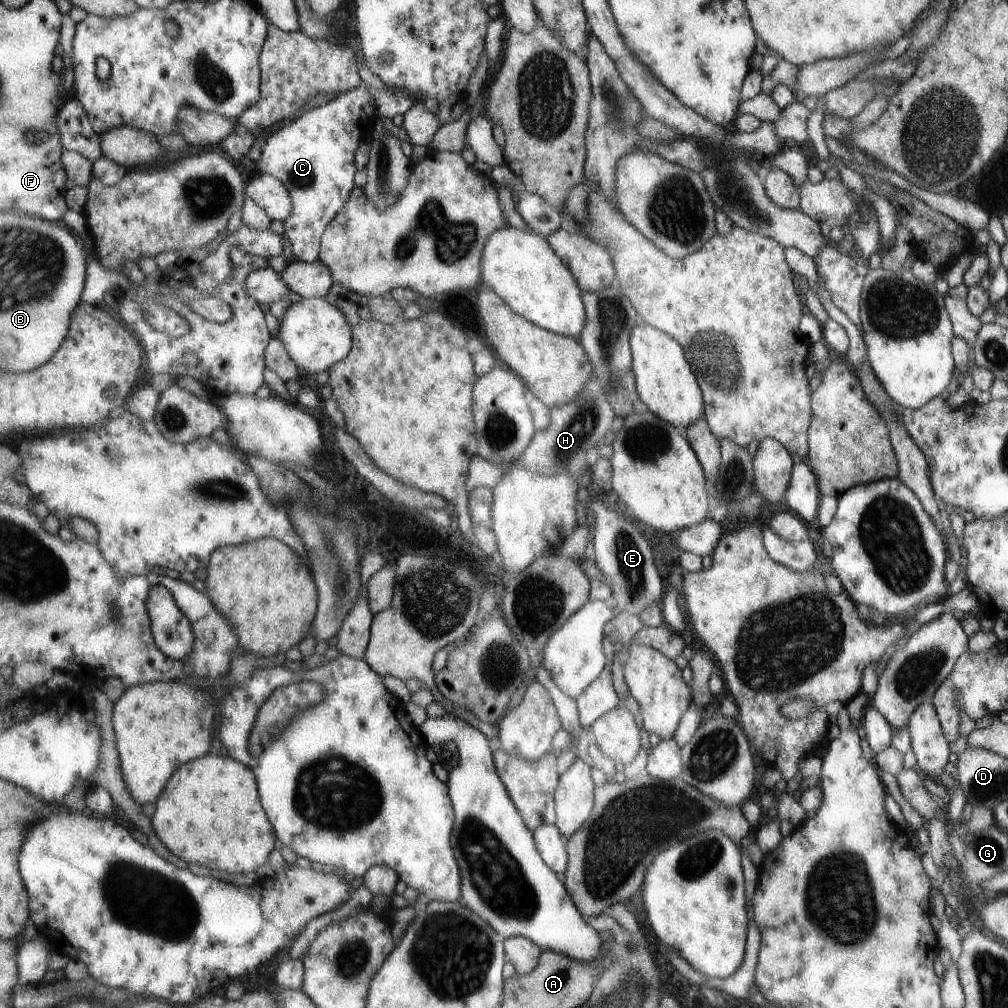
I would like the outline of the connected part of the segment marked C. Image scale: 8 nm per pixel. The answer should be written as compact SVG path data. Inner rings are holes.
M365 85L353 91L340 94L329 103L304 113L292 124L276 131L263 146L261 158L256 162L254 172L268 173L279 178L288 187L293 200L291 216L285 222L285 232L292 239L294 252L300 261L313 263L322 257L323 238L327 228L346 208L356 188L356 152L362 140L378 115L375 94Z

